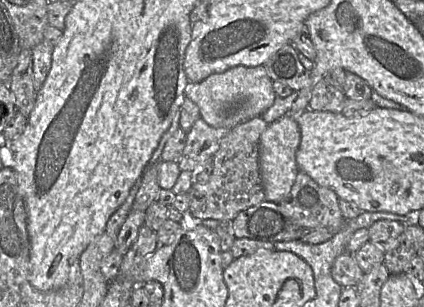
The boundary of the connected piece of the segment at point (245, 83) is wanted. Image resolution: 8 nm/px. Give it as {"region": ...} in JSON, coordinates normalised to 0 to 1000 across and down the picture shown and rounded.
{"region":[[[620,212],[601,218],[554,215],[528,235],[507,238],[481,261],[443,267],[434,309],[450,322],[469,352],[474,384],[500,414],[526,414],[540,371],[535,355],[554,339],[571,349],[561,358],[580,375],[580,391],[616,378],[644,339],[651,306],[642,261]]]}

